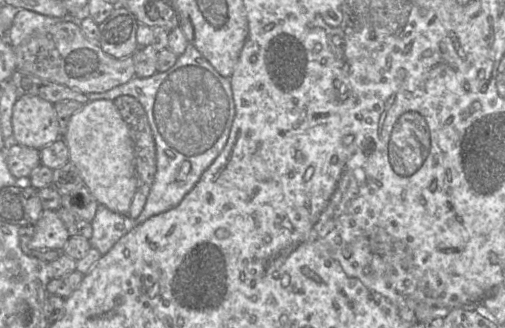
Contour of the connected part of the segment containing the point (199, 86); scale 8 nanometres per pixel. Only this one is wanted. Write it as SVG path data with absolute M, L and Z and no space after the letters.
M190 43L185 52L178 56L175 65L167 71L157 72L148 78L135 76L127 83L106 92L86 95L89 101L114 100L122 95L132 96L137 99L146 112L156 148L156 174L140 215L137 218L131 218L127 215L116 213L100 204L95 217L90 222L92 236L89 242L93 248L104 255L133 228L155 215L177 207L182 202L227 144L235 118L235 104L229 78L220 75Z

